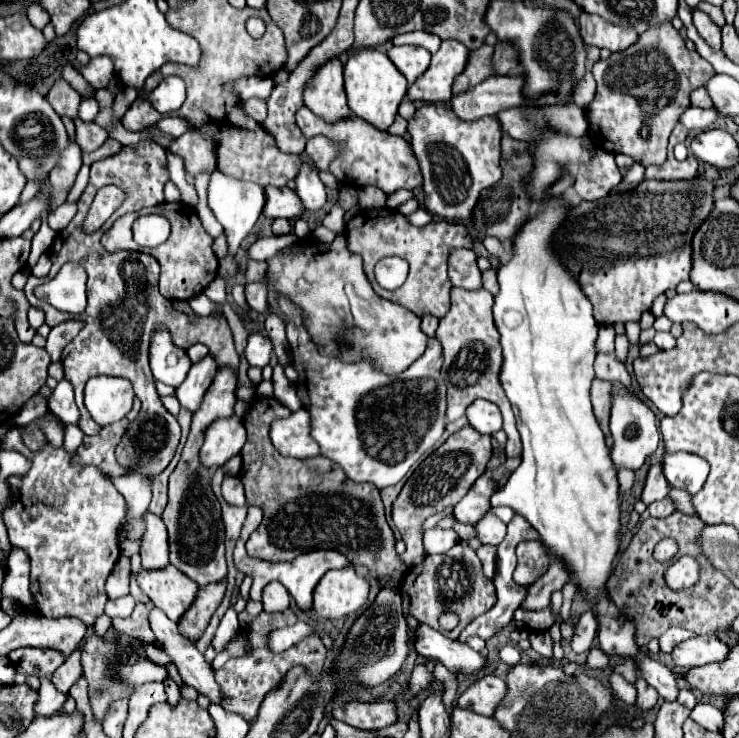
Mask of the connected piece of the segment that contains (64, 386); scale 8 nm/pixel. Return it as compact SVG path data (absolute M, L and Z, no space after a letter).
M62 378L58 382L52 396L48 398L48 410L52 410L64 424L78 422L78 408L74 404L74 392L72 392L72 384L68 384L68 380Z

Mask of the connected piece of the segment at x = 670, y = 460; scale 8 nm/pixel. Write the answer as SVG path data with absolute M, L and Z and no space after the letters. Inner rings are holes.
M664 452L662 470L670 486L696 494L708 476L708 462L690 452Z

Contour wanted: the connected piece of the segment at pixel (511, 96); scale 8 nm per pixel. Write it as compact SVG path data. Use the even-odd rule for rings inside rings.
M522 74L490 76L468 92L460 92L450 98L450 108L460 120L494 116L500 110L520 108L524 104L526 100L522 98Z

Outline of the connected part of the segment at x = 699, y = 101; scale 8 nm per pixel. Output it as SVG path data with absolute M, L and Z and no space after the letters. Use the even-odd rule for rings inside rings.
M698 88L696 92L692 92L692 106L696 108L706 108L706 110L716 110L712 100L706 96L706 90L704 88Z

